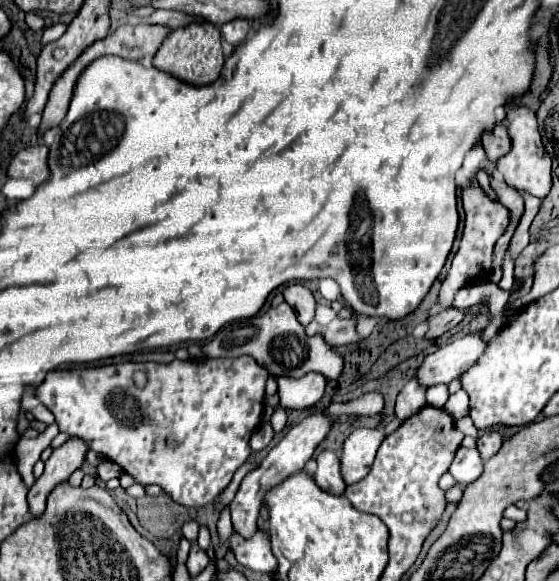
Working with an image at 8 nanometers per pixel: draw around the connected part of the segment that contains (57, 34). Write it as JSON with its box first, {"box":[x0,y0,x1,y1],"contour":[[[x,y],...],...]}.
{"box":[42,23,66,45],"contour":[[[58,23],[58,25],[52,25],[52,27],[44,29],[42,43],[46,45],[46,43],[50,43],[50,41],[56,41],[56,39],[60,39],[60,37],[64,35],[64,31],[66,31],[66,25],[62,25],[62,23]]]}

